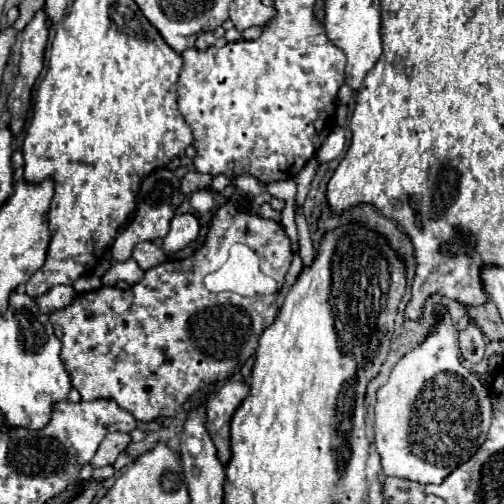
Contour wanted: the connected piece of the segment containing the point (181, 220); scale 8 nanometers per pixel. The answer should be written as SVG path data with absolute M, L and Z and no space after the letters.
M192 213L176 215L176 217L170 221L170 231L168 231L168 235L164 237L162 249L164 249L166 253L180 251L180 249L184 249L186 245L190 245L190 243L198 237L198 231L200 231L198 219L196 219Z

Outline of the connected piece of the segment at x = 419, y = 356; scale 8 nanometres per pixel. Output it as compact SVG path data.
M440 309L440 321L436 331L416 349L406 353L390 373L390 379L376 393L376 419L374 441L380 453L382 471L388 477L402 477L422 485L440 485L456 467L466 463L484 443L490 427L492 405L486 387L460 363L460 349L456 341L456 327L448 311Z

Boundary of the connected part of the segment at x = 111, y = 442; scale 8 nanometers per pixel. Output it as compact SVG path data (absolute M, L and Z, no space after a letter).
M108 433L104 437L104 441L100 443L96 455L92 457L90 465L92 467L104 467L104 465L112 465L116 461L116 457L120 455L120 451L124 451L130 445L130 435L128 433Z

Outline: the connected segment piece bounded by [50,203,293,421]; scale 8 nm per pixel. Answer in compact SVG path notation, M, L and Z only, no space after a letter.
M232 203L222 205L212 217L210 231L202 249L198 249L194 257L182 261L164 261L148 269L144 279L128 289L102 285L96 291L78 293L68 307L58 309L50 315L54 333L62 343L62 361L72 377L72 387L78 389L84 401L114 399L138 421L172 417L192 393L196 393L204 385L232 377L236 371L240 371L246 359L256 353L262 331L276 319L276 295L284 285L292 258L290 239L286 237L280 223L258 215L240 213Z

